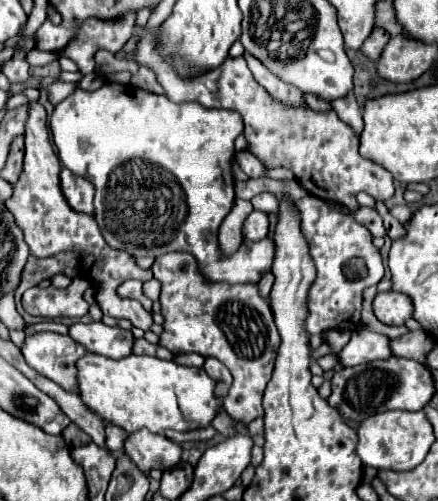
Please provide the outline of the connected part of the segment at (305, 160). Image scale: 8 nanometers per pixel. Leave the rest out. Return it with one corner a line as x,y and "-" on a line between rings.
145,27
135,29
135,35
141,37
137,45
137,61
155,71
157,81
165,89
165,95
173,103
193,101
211,109
237,111
245,123
245,139
249,143
247,151
253,153
267,169
275,169
275,167
291,169
295,179
309,195
319,197
323,201
333,201
345,207
349,213
359,209
359,203
355,199
359,191
365,191
379,201
387,201
393,197
395,189
393,189
391,173
385,167
377,165
375,161
359,155
359,137
349,125
345,125
337,117
333,109
327,113
317,113
307,105
299,105
299,107
283,105
281,101
273,99
251,77
251,71
247,69
243,57
239,59
227,57
227,61
223,61
219,69
213,69
211,73
203,73
203,77
197,77
195,81
179,81
173,69
165,65
159,53
155,53
159,27
153,31
147,31

